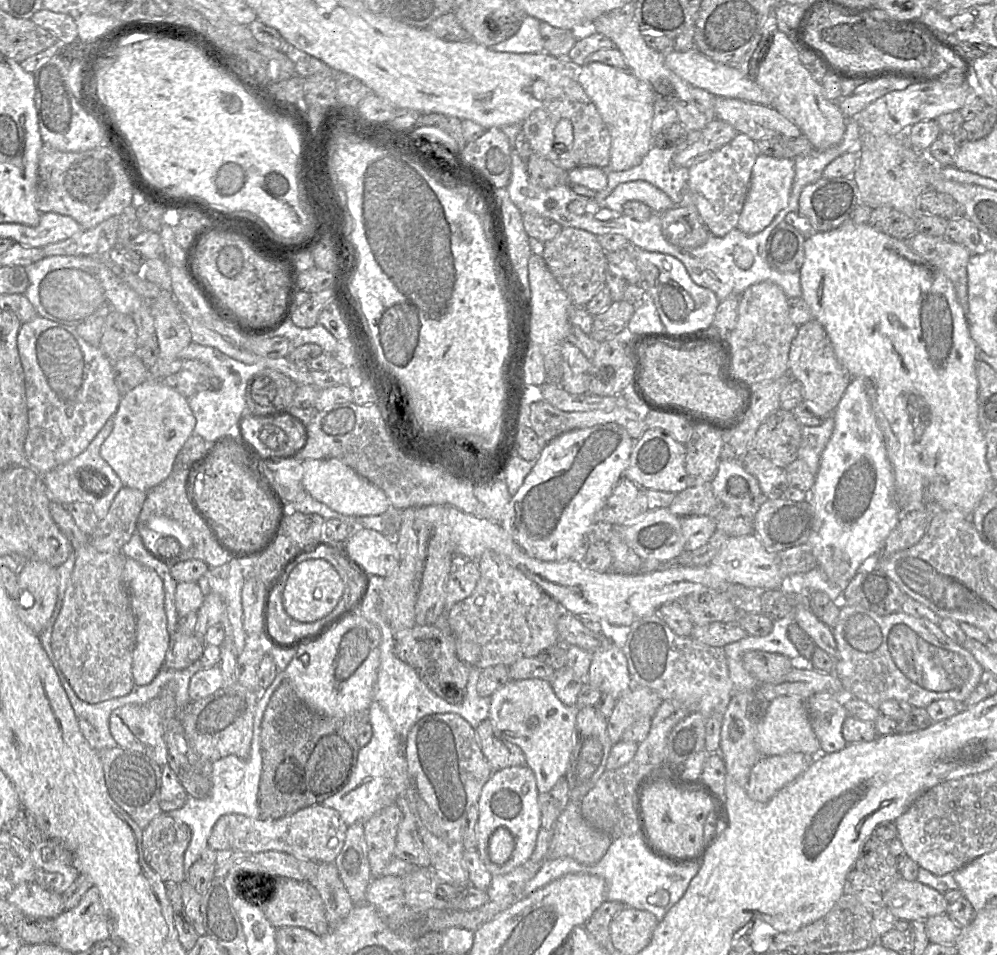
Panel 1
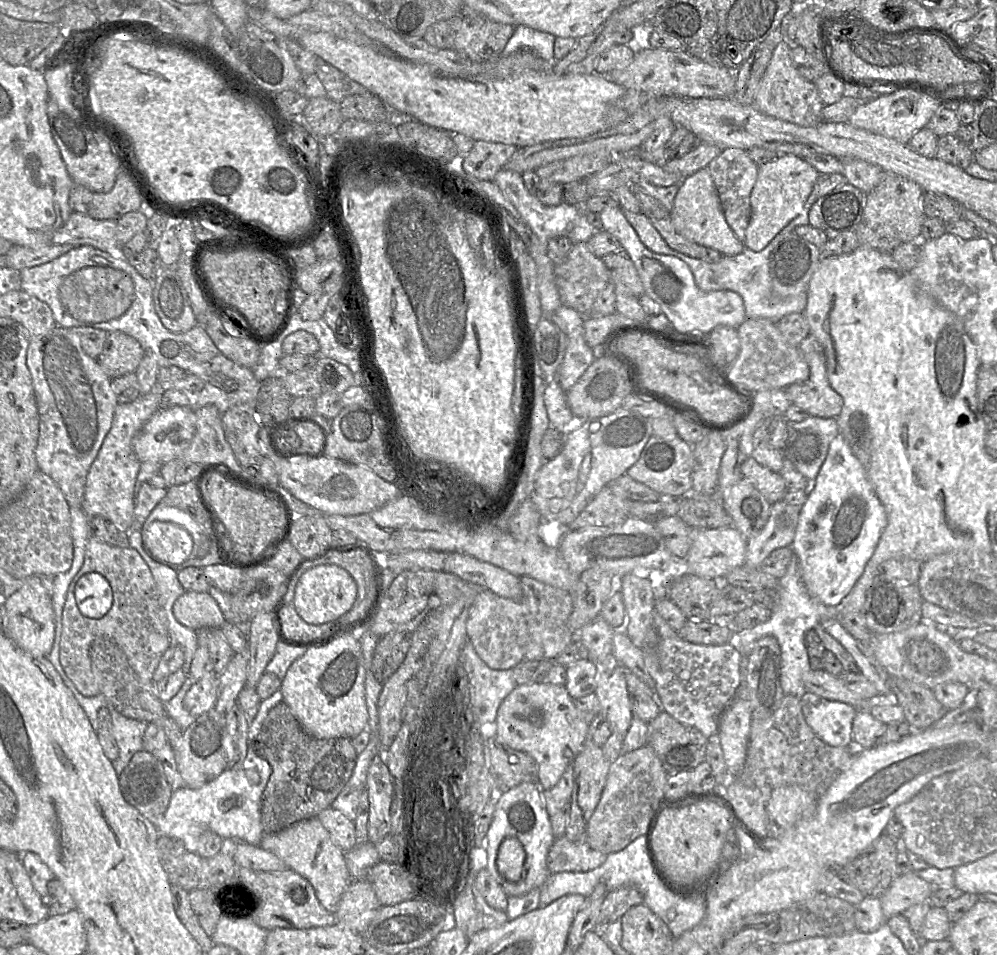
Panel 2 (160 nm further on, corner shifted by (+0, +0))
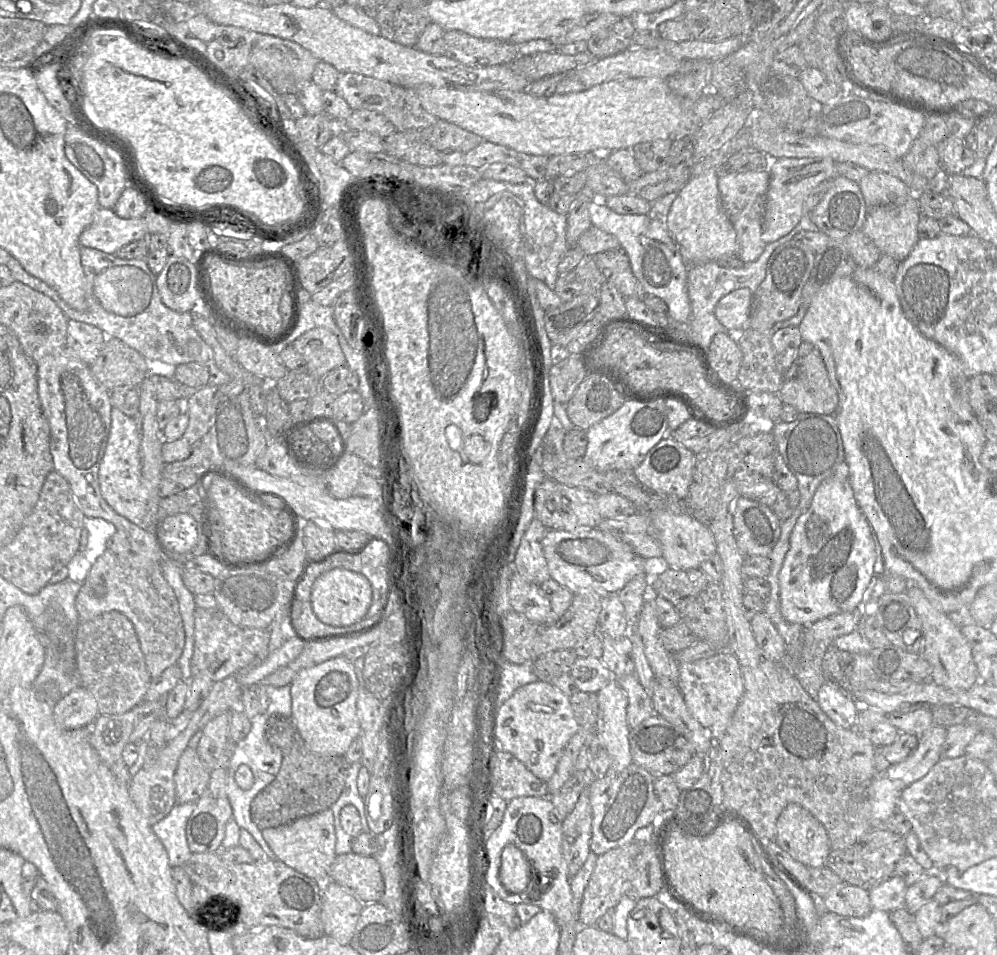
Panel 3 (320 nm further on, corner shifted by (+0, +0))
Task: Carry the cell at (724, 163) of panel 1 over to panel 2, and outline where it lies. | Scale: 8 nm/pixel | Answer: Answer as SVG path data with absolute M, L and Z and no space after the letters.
M728 148L722 150L707 167L717 189L725 219L736 237L744 242L751 217L750 196L757 179L759 166L751 160L746 150Z

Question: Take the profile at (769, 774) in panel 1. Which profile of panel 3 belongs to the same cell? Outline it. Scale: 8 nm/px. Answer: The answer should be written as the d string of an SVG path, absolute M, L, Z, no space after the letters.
M790 803L777 822L775 842L795 860L811 867L826 865L832 851L823 824L802 806Z

